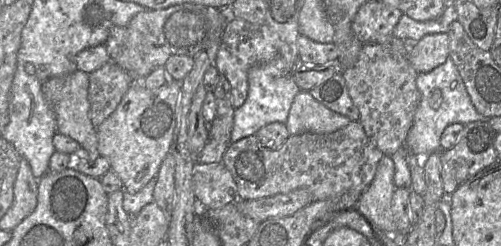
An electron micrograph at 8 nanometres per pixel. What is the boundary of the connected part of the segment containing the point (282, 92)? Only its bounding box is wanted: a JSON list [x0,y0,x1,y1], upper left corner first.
[231,54,300,143]

